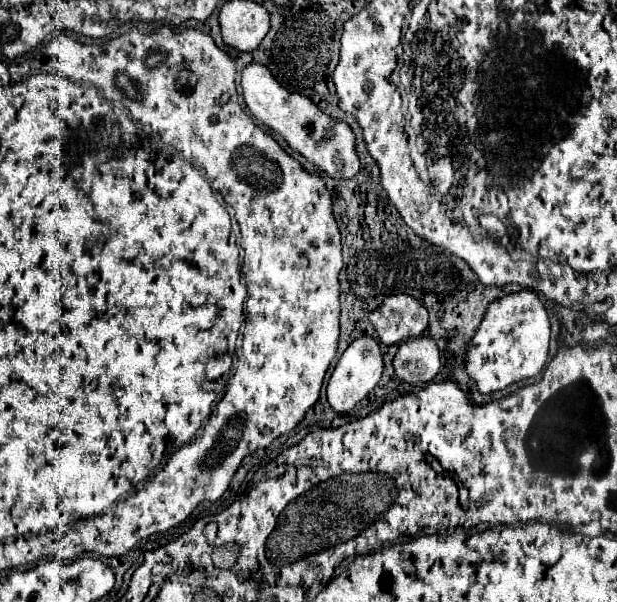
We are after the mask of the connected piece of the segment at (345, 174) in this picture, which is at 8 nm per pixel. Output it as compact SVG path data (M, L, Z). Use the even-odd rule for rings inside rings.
M251 62L243 68L241 90L243 90L243 100L249 106L251 114L259 118L265 126L279 132L293 150L301 152L309 162L319 166L325 174L339 180L339 178L353 178L359 172L361 162L355 150L355 134L347 122L331 118L307 96L287 92L287 88L283 88L271 76L271 72L257 62Z

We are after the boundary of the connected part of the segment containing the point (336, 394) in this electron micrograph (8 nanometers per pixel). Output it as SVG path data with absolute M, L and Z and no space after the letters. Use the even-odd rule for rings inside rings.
M357 338L347 346L329 378L327 400L335 412L345 412L363 400L373 386L373 338Z

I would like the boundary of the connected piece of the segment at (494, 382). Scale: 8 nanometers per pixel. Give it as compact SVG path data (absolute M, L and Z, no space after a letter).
M523 290L503 296L487 308L487 316L469 340L465 370L481 394L497 392L513 382L537 376L547 364L549 318L535 292Z

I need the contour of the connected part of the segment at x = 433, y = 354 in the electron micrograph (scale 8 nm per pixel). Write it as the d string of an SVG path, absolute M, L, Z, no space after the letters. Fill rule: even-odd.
M413 338L399 346L393 360L395 372L403 382L421 384L435 378L439 372L439 350L431 338Z

